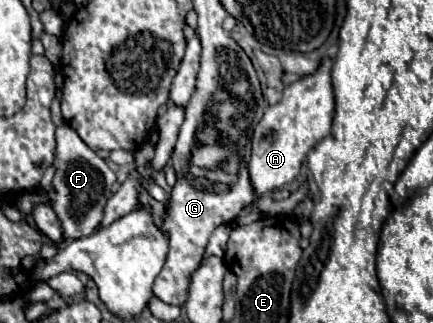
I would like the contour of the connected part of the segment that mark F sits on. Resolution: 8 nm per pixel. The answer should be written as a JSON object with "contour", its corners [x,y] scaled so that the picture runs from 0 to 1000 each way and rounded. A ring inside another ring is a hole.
{"contour":[[[152,384],[129,396],[129,458],[125,458],[125,551],[120,551],[120,588],[111,594],[111,619],[120,625],[120,644],[139,681],[143,700],[143,743],[125,749],[115,762],[97,762],[92,799],[115,805],[129,793],[148,743],[180,743],[217,724],[231,706],[245,619],[254,613],[254,576],[268,563],[268,539],[249,520],[249,508],[222,483],[217,464],[208,464],[185,421]]]}

